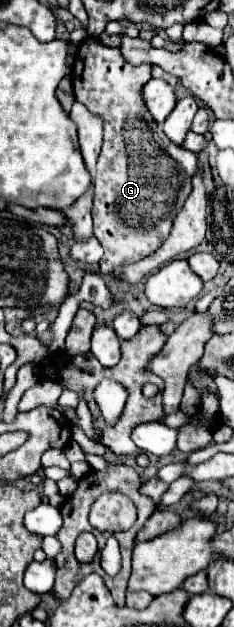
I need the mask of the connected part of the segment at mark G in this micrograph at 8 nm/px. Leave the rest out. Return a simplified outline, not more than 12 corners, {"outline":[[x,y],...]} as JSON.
{"outline":[[79,44],[75,100],[105,122],[101,274],[153,254],[197,156],[153,120],[151,64]]}

